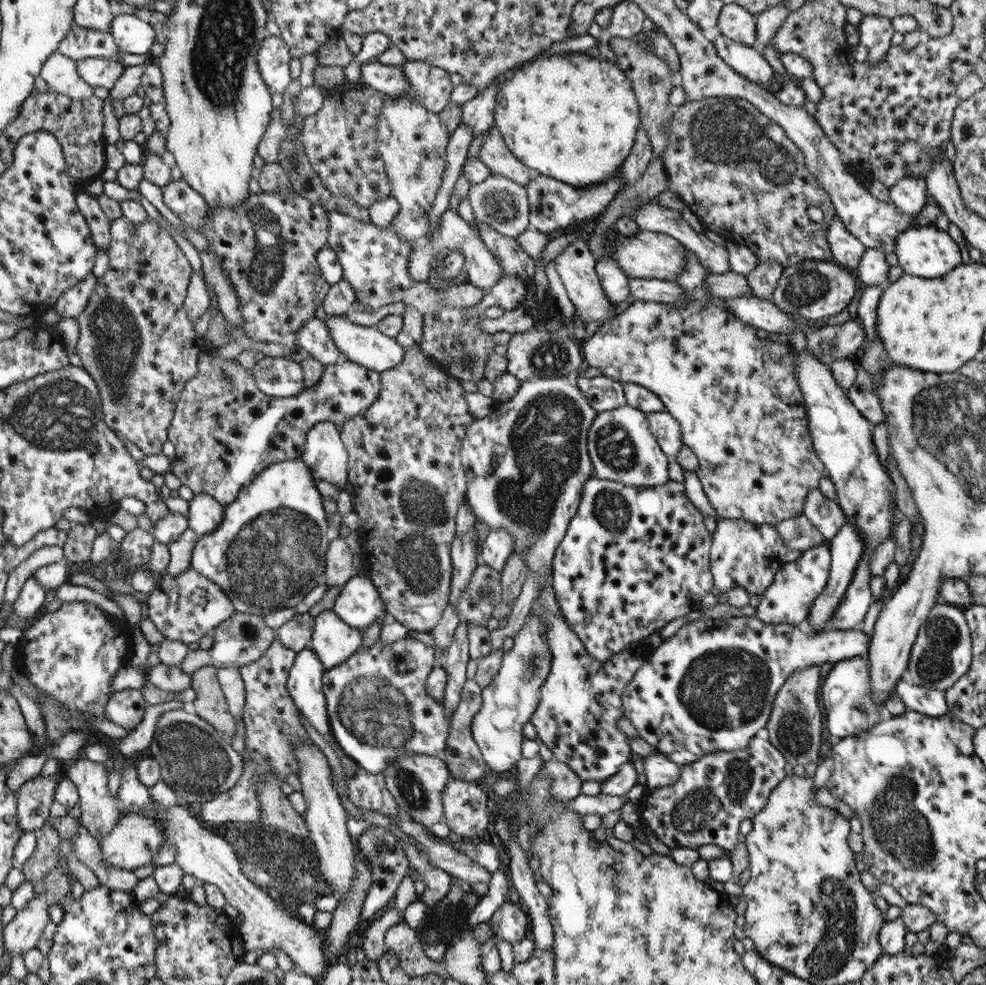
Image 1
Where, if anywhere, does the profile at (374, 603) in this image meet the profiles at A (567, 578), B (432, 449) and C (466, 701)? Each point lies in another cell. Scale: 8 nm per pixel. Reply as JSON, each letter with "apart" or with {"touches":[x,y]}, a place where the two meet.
{"A":"apart","B":{"touches":[378,592]},"C":"apart"}

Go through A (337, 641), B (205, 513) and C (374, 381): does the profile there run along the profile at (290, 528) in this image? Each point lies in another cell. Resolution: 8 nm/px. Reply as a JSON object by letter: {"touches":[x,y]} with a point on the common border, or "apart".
{"A":"apart","B":{"touches":[218,524]},"C":{"touches":[257,476]}}

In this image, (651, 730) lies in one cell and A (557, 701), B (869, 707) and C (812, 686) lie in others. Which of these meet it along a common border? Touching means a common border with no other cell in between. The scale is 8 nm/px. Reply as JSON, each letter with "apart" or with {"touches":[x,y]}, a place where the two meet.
{"A":{"touches":[634,675]},"B":{"touches":[849,657]},"C":{"touches":[782,686]}}

